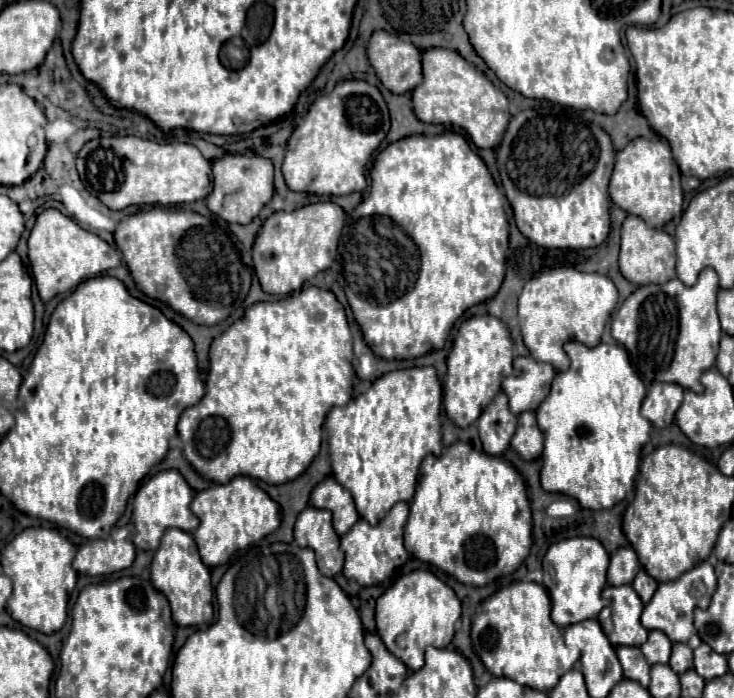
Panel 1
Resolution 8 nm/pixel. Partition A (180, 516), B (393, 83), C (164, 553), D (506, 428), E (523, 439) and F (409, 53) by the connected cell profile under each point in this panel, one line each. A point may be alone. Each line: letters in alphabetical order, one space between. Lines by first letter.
A
B F
C
D
E

